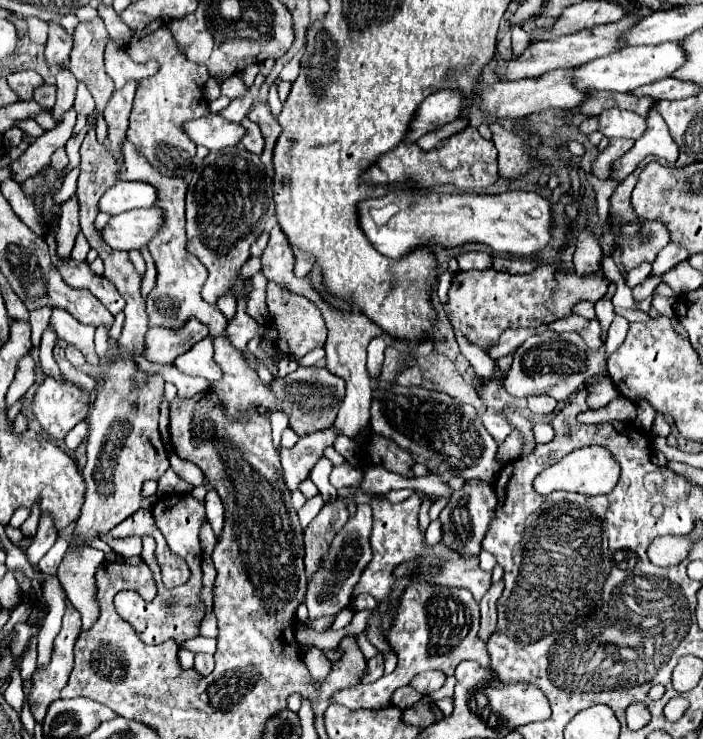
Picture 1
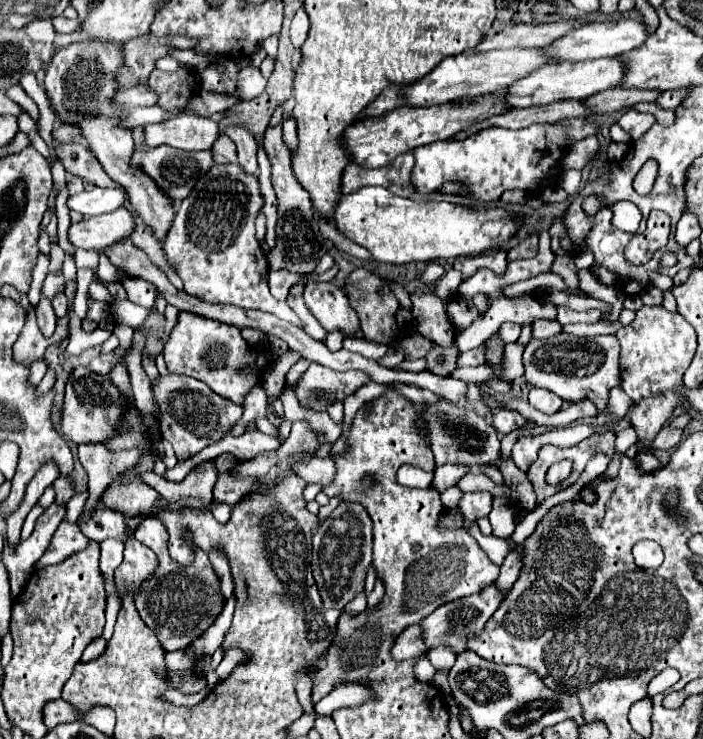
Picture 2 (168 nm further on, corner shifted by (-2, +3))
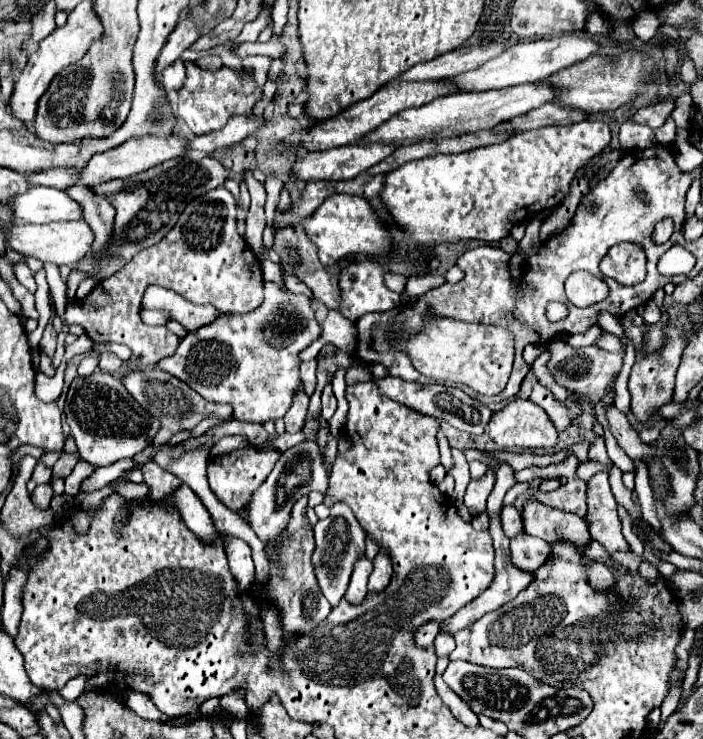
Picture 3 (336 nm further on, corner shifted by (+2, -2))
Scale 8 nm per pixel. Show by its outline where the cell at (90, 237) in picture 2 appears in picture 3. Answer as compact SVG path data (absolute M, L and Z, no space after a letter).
M70 221L70 223L46 223L46 225L16 225L8 237L10 247L24 257L38 257L40 261L52 261L56 265L76 265L94 243L94 231L84 221Z

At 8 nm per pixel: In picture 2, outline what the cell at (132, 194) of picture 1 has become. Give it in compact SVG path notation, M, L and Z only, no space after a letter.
M90 188L74 196L68 196L66 206L68 210L82 214L84 218L90 218L120 208L124 200L126 192L122 188Z

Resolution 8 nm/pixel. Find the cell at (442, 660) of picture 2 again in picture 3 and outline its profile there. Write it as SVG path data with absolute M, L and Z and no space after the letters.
M440 633L436 637L436 641L434 641L434 649L436 649L438 657L448 657L454 651L454 639L444 635L444 633Z

